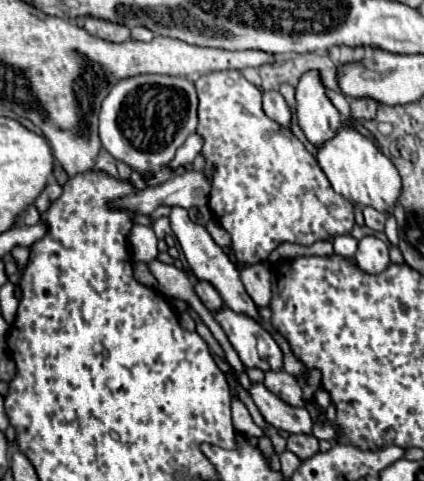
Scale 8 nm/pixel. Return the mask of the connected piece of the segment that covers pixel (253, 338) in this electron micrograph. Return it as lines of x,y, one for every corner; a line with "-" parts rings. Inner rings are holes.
229,308
217,310
215,320
225,330
229,342
237,350
245,368
259,368
263,372
277,372
283,368
281,348
261,328
261,324

